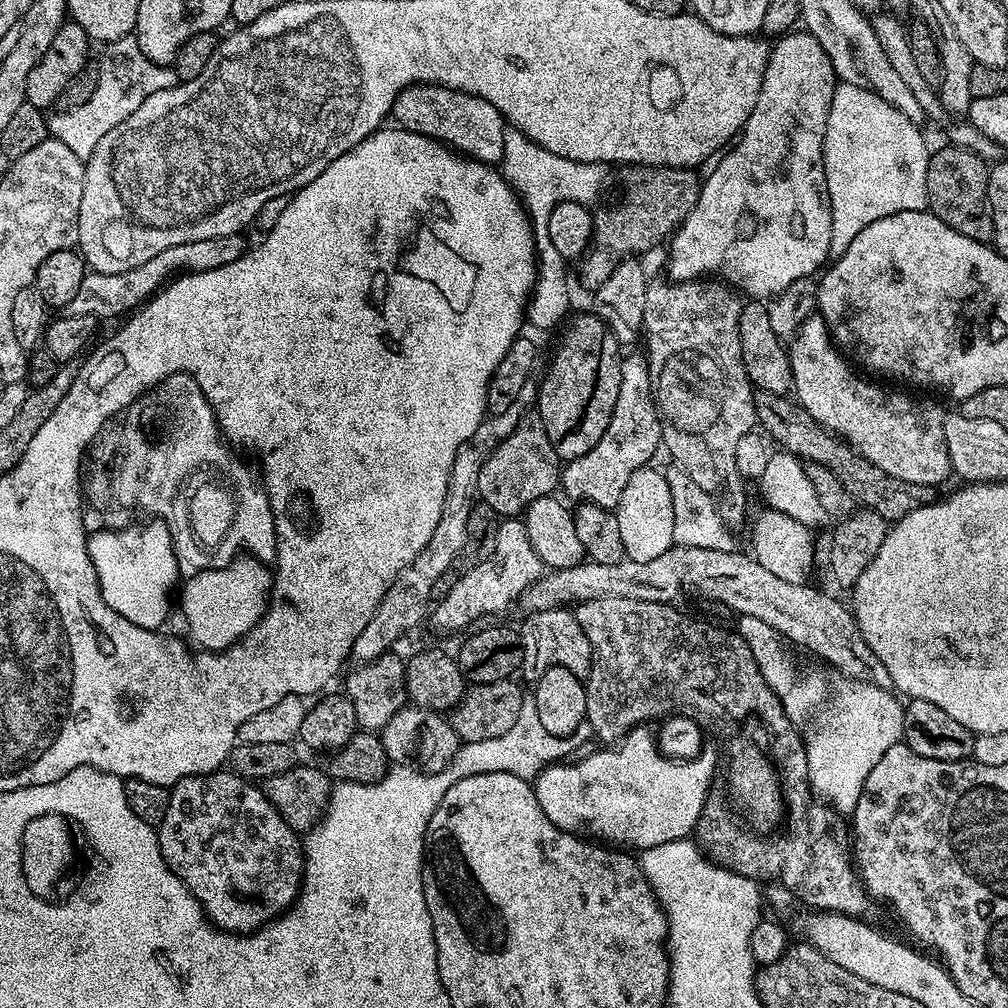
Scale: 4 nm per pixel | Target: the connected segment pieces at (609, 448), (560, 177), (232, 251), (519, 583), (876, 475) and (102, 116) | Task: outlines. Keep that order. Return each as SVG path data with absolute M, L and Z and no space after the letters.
M625 355L622 360L622 386L618 386L618 402L614 402L610 426L606 426L606 434L598 438L594 450L586 450L582 458L574 458L563 465L563 495L573 496L576 502L584 501L609 510L615 509L630 476L651 461L648 459L661 444L660 413L656 411L656 402L652 398L647 359L643 355Z
M509 127L504 133L502 171L505 179L523 203L524 210L532 222L532 238L536 242L538 267L536 283L532 285L532 294L526 309L527 323L529 325L532 323L536 328L554 327L555 329L556 322L560 319L563 321L569 315L570 309L568 309L568 272L564 269L567 267L565 261L561 260L558 250L554 250L548 237L550 214L554 206L558 206L558 202L595 205L609 183L609 169L603 164L583 164L562 158L550 150L538 147L533 140L526 138L518 129Z
M226 234L218 238L202 238L202 242L182 242L182 246L170 246L154 254L154 258L142 262L142 266L134 266L134 270L122 270L122 274L89 271L82 278L82 286L78 286L74 298L70 298L66 309L67 315L97 318L120 315L123 317L139 308L144 301L151 299L177 274L218 270L218 266L233 264L246 250L244 238L240 234Z
M504 518L500 521L500 529L498 530L498 534L496 535L496 541L494 542L494 554L490 554L484 559L482 562L478 562L477 564L471 565L467 569L469 572L465 574L465 576L461 575L459 579L456 581L456 585L454 586L454 590L450 590L450 594L446 594L446 598L442 601L439 601L431 609L430 612L430 620L433 620L434 623L437 624L440 628L446 628L450 632L456 632L459 628L464 628L467 624L472 624L475 620L480 620L483 616L492 616L495 612L504 612L508 607L511 606L512 603L519 601L521 597L524 595L524 591L529 588L530 585L533 584L535 580L539 580L542 573L545 571L545 566L538 558L538 554L534 552L534 546L530 546L530 534L526 534L526 526L524 525L523 519L520 518Z
M756 392L756 418L762 428L764 424L763 431L773 441L776 439L780 443L777 445L783 451L793 454L808 464L817 463L820 466L826 466L838 478L838 481L842 482L857 505L878 513L883 520L895 522L906 518L906 514L922 506L936 503L938 493L933 485L902 482L902 478L894 478L889 472L860 455L852 444L840 439L824 425L818 423L795 399L788 399L792 398L787 395Z
M132 36L113 40L105 48L108 49L105 50L104 57L98 60L100 77L90 102L82 102L82 106L74 106L74 110L69 112L56 110L48 116L49 137L70 146L78 158L85 162L90 154L94 154L94 146L98 146L98 142L102 142L102 138L106 138L114 126L126 122L126 118L130 118L130 114L134 114L134 110L138 110L138 106L142 106L150 94L172 88L178 82L175 67L154 63Z

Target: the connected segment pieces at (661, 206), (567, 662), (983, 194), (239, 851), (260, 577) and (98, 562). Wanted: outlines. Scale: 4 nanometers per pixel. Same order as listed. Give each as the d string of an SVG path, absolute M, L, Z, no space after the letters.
M629 164L627 166L621 167L619 169L620 177L615 180L611 185L610 191L607 193L606 199L595 209L594 215L592 217L592 243L588 247L588 251L584 253L584 255L580 258L578 262L578 267L580 267L580 284L584 288L588 288L588 290L594 290L598 286L602 286L602 282L606 282L606 278L610 278L610 274L614 274L614 266L618 266L622 263L622 261L627 260L629 258L639 257L641 254L639 252L648 252L651 248L656 248L660 243L667 241L669 237L671 237L672 233L676 231L677 228L680 227L680 224L683 222L688 215L694 210L694 206L698 202L698 198L700 197L700 190L702 187L701 177L696 177L697 174L691 168L671 168L670 166L666 166L665 164Z
M567 607L551 608L541 612L530 612L523 617L524 625L519 625L520 641L522 642L522 662L520 672L529 682L539 680L544 669L562 666L570 670L570 674L581 678L587 678L592 669L592 647L590 638L578 626L578 618L575 611Z
M947 146L931 153L926 170L926 194L928 208L946 226L985 242L992 238L992 210L988 207L988 173L989 161L965 148Z
M217 770L208 772L204 776L187 776L177 784L171 785L170 806L166 806L166 814L158 826L158 835L166 866L170 866L170 870L174 870L174 874L181 882L188 885L192 896L204 909L205 916L215 927L223 931L233 934L251 934L256 929L263 928L269 920L275 920L277 916L287 912L300 894L300 882L304 875L304 849L297 833L293 832L292 827L284 821L282 814L274 810L274 806L266 798L263 787L257 786L253 781L244 780L231 770Z
M241 554L223 566L201 571L198 578L204 582L192 578L183 581L178 592L180 612L188 623L193 645L209 652L223 652L239 644L264 615L274 585L273 573L265 561L251 554Z
M163 521L152 525L131 526L122 536L98 534L92 540L92 554L100 594L106 604L136 626L150 630L163 627L170 602L172 600L173 603L180 582L180 567L172 535Z

